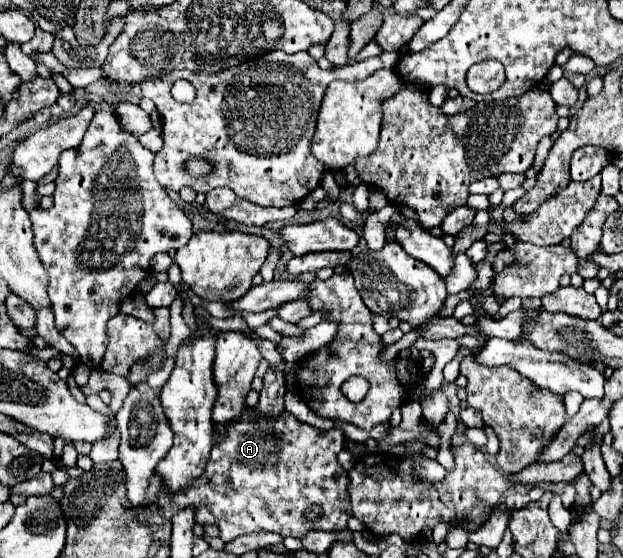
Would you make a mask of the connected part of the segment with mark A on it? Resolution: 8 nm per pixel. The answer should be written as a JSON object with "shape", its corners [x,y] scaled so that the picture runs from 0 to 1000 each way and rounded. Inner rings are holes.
{"shape":[[[395,733],[379,758],[366,758],[360,776],[343,780],[343,812],[331,833],[331,844],[308,873],[295,873],[289,887],[254,887],[250,909],[263,930],[276,930],[283,916],[295,916],[295,909],[315,909],[315,937],[318,941],[350,941],[353,966],[372,970],[392,955],[408,952],[437,952],[453,962],[485,966],[501,948],[517,952],[549,952],[555,948],[555,934],[565,927],[565,905],[559,901],[559,848],[543,830],[543,812],[552,801],[552,776],[543,769],[517,772],[501,762],[478,754],[469,740],[453,737],[443,751],[424,751],[424,744]],[[510,905],[517,909],[517,923],[507,934],[491,927],[491,912]]]}

